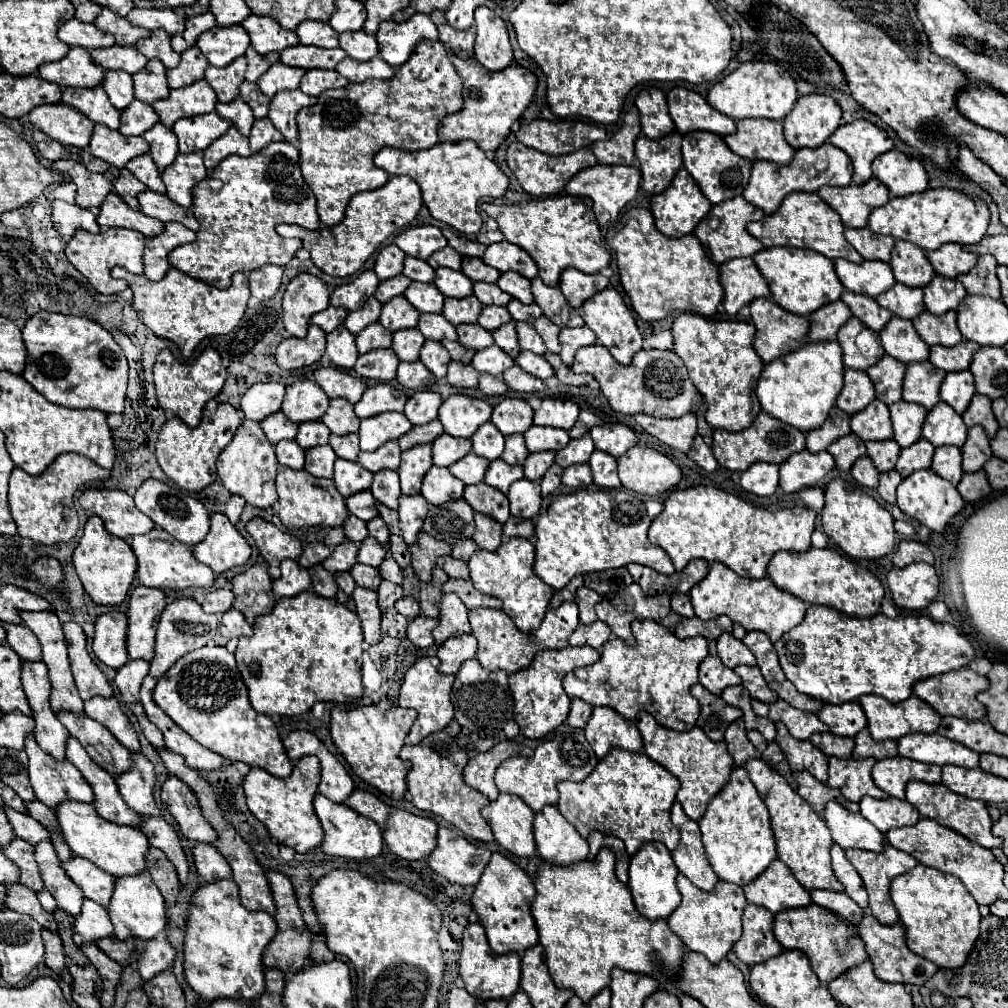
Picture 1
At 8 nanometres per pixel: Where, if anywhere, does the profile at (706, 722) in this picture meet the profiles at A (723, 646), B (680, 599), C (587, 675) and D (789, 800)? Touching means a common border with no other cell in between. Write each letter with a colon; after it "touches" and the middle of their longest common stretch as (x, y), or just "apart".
A: apart
B: apart
C: touches (697, 702)
D: apart

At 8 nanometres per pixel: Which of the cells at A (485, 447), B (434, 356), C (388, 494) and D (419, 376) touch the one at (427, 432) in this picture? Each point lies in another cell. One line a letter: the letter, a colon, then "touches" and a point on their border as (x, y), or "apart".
A: apart
B: apart
C: apart
D: apart

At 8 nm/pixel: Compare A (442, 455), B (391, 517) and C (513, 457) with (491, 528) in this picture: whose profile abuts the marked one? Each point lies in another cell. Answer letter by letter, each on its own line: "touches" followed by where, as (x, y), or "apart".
A: apart
B: apart
C: apart

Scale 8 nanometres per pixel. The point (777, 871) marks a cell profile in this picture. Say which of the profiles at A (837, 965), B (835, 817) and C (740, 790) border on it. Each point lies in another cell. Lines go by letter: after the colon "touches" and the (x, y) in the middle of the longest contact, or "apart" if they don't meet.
A: touches (793, 907)
B: apart
C: touches (761, 873)

